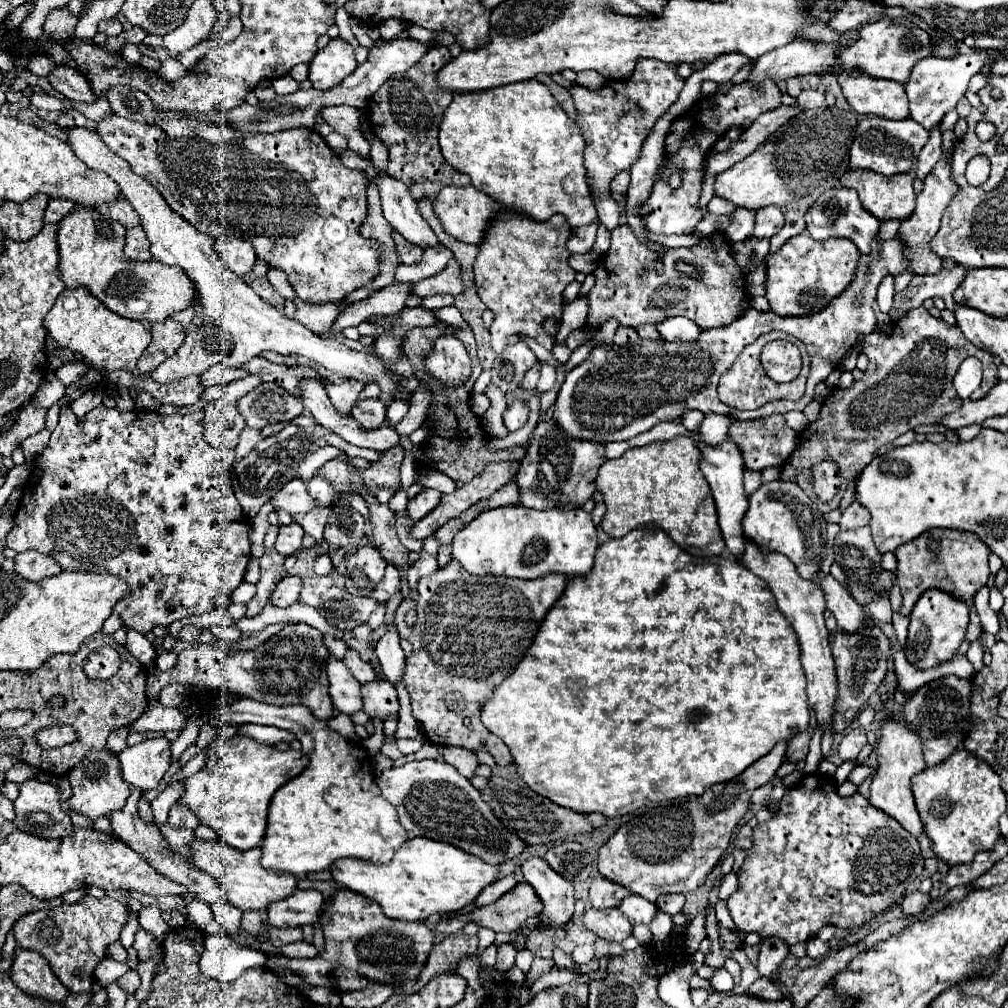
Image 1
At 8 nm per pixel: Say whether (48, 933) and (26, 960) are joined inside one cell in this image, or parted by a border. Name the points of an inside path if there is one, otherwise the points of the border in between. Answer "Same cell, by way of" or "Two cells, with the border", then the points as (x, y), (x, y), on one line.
Two cells, with the border (17, 946), (45, 955), (50, 962), (52, 971), (62, 982), (62, 985), (68, 988), (69, 993)

